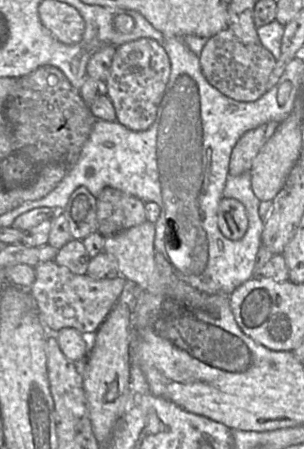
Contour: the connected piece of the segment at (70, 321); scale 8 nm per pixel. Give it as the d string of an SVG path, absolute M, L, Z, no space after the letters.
M55 260L41 262L35 267L35 281L29 292L33 296L36 309L48 333L56 333L63 328L73 328L85 336L94 336L119 301L127 280L123 276L114 279L93 279L87 274L77 275L67 267L59 266Z

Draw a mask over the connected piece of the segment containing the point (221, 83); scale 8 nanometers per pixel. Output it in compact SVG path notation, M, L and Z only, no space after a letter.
M227 28L207 39L200 55L201 72L207 82L220 93L239 102L253 102L264 95L270 73L277 60L259 44L245 45Z

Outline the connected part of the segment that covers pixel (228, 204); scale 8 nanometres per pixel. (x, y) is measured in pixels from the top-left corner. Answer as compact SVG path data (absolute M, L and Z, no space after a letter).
M222 197L218 207L218 227L226 238L240 240L248 229L244 205L234 198Z

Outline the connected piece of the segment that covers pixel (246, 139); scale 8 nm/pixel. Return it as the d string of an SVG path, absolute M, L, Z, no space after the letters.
M274 121L267 122L241 136L230 156L228 171L230 176L250 171L254 158L273 135L278 125Z

